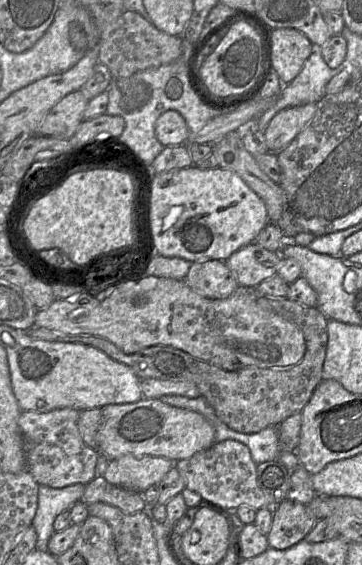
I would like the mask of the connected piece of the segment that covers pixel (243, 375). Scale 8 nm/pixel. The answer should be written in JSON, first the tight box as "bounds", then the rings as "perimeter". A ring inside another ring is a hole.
{"bounds":[27,295,329,434],"perimeter":[[[260,295],[257,303],[260,307],[283,317],[300,328],[304,335],[306,351],[298,364],[290,368],[270,369],[251,366],[226,371],[169,345],[154,345],[132,354],[126,354],[108,339],[100,336],[69,335],[39,327],[33,327],[27,332],[31,338],[37,340],[81,343],[97,348],[110,358],[132,368],[140,379],[192,382],[222,422],[237,432],[249,434],[259,432],[268,426],[277,427],[289,416],[301,413],[322,380],[328,340],[327,322],[329,319],[318,308],[301,305],[287,297],[275,298],[266,295]]]}

